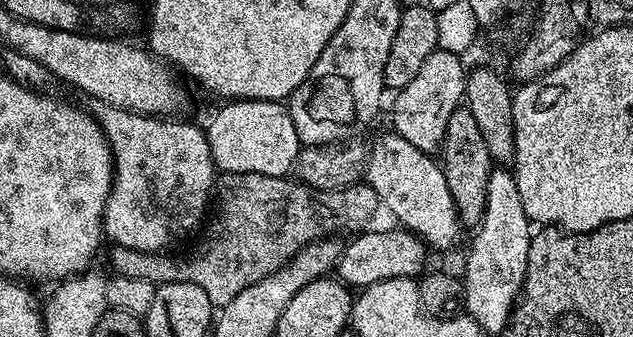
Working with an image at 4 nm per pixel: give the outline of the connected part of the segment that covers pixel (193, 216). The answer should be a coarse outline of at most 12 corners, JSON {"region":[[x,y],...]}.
{"region":[[85,99],[112,147],[113,245],[158,254],[218,177],[188,120]]}

